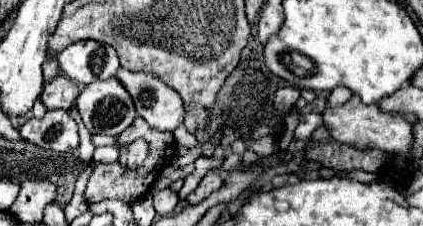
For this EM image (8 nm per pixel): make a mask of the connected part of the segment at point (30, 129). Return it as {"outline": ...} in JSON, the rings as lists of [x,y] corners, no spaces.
{"outline":[[[64,109],[48,111],[42,121],[30,117],[20,127],[20,135],[28,143],[58,153],[74,151],[78,147],[78,125]]]}

